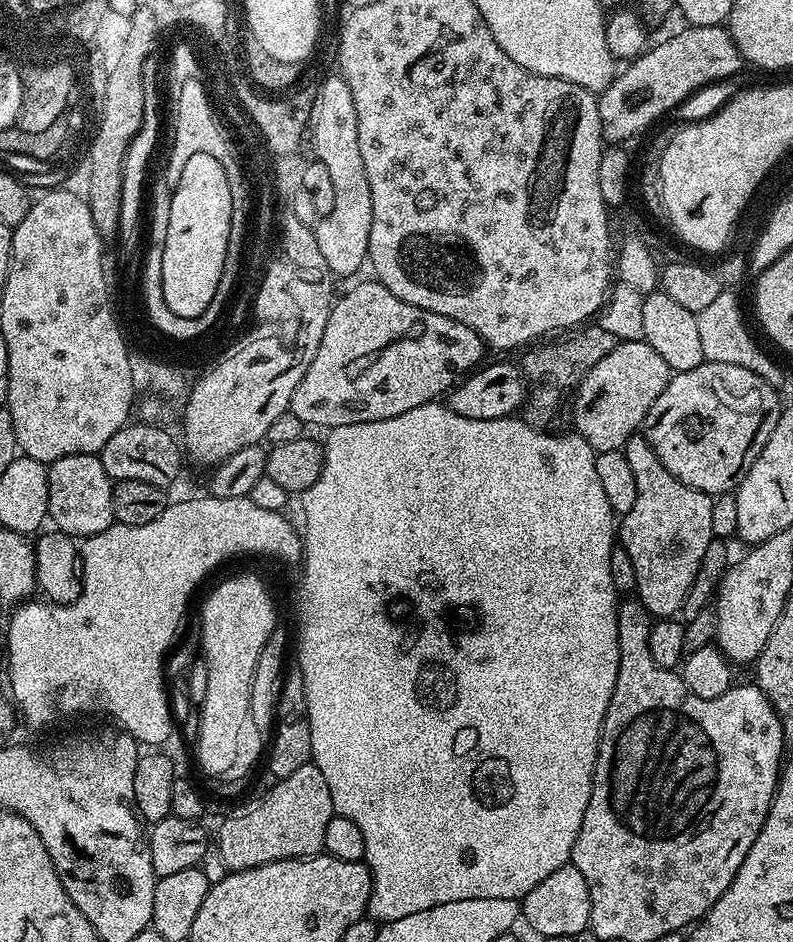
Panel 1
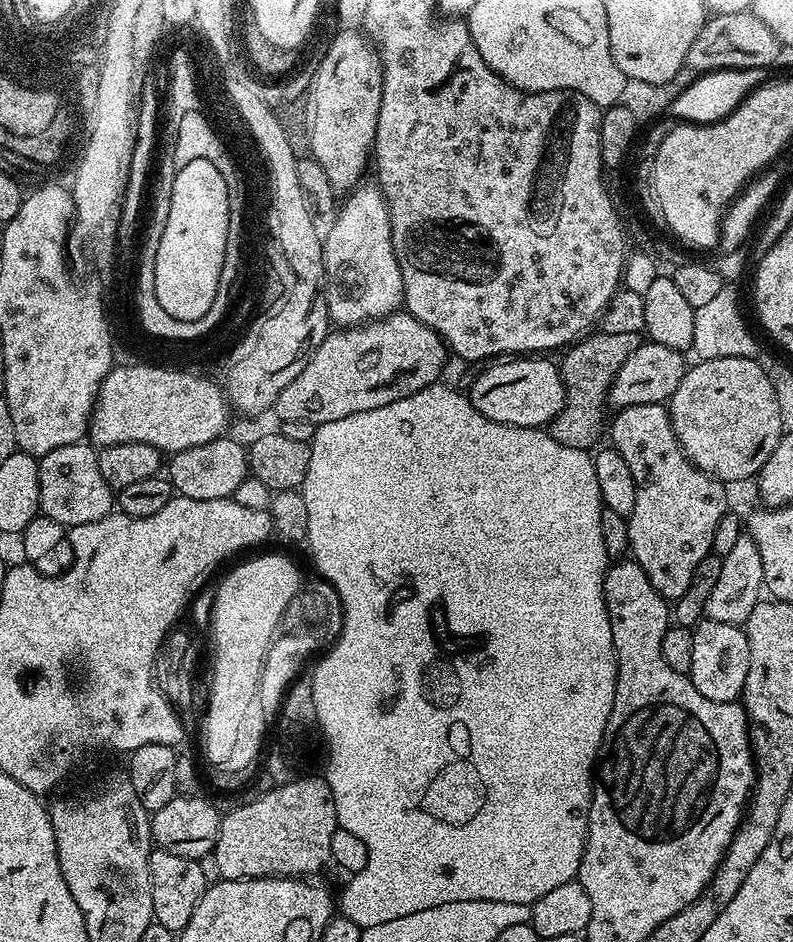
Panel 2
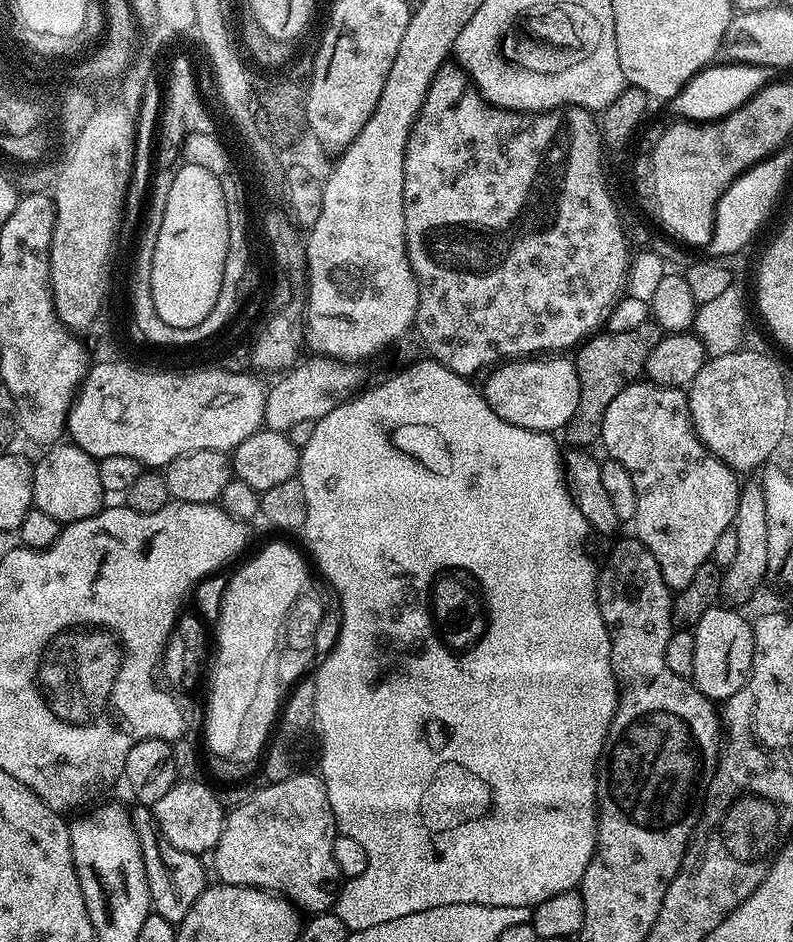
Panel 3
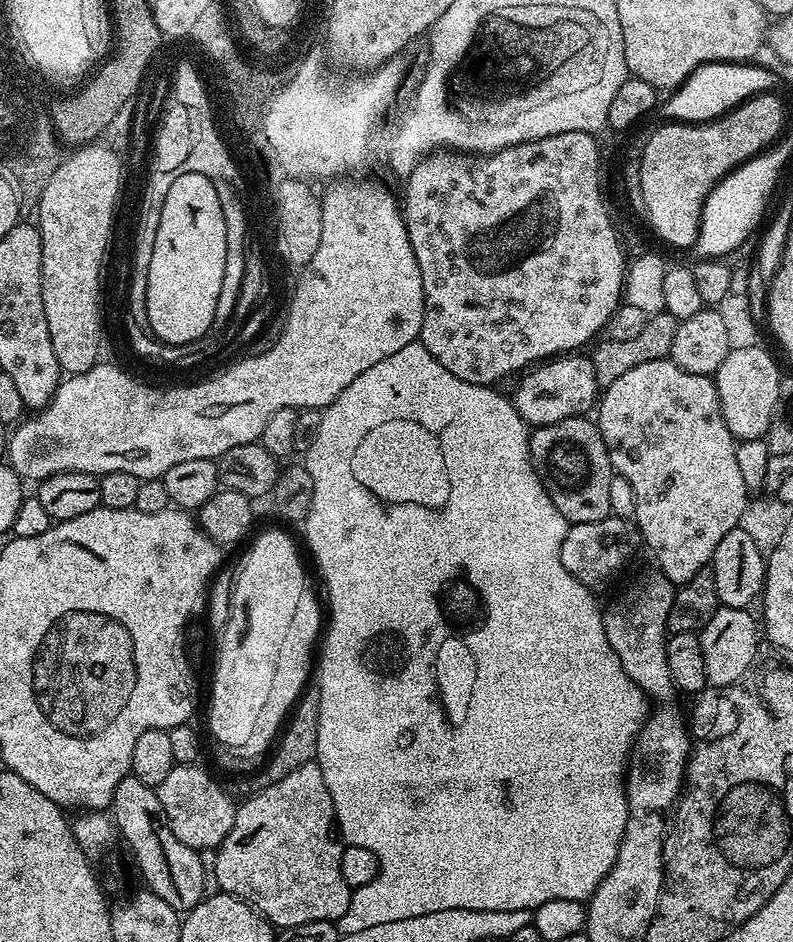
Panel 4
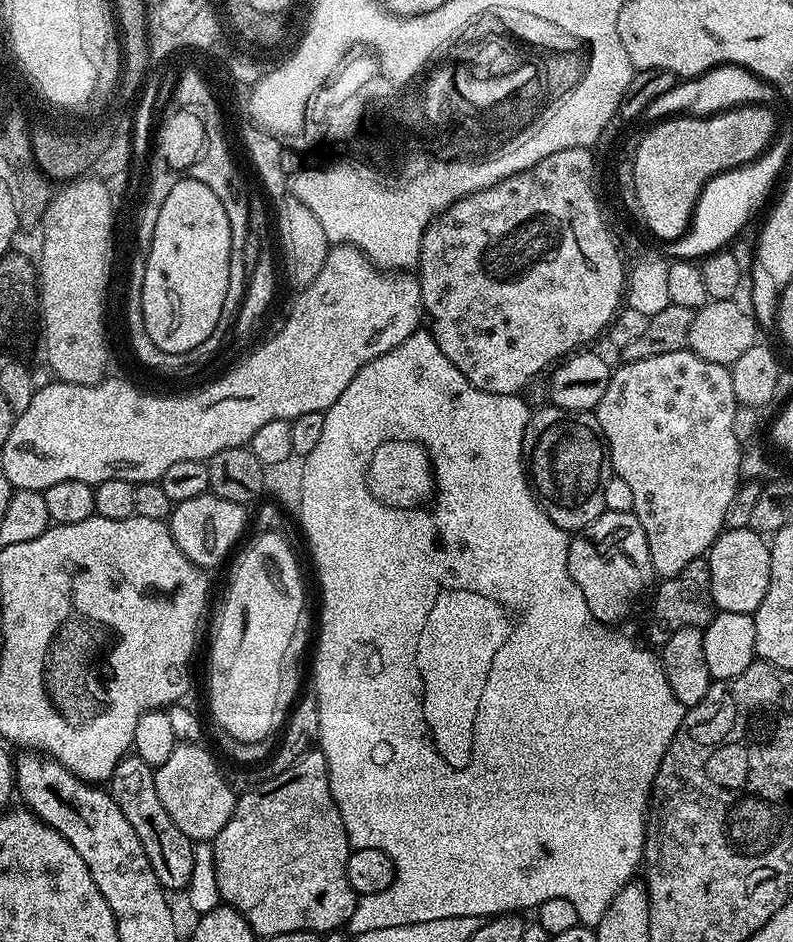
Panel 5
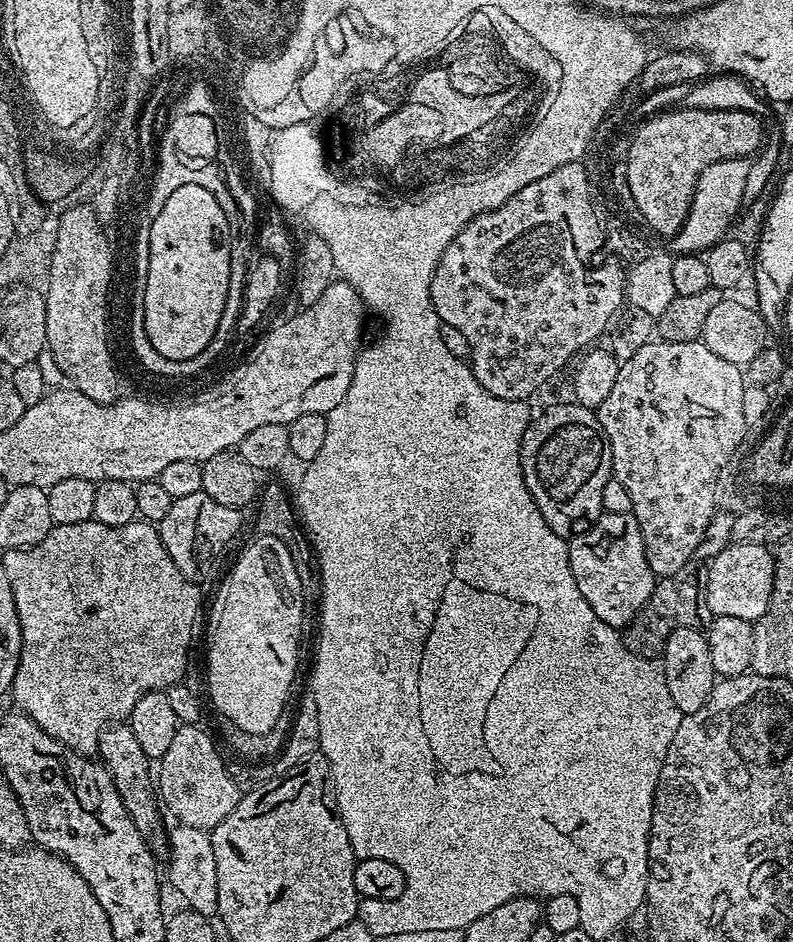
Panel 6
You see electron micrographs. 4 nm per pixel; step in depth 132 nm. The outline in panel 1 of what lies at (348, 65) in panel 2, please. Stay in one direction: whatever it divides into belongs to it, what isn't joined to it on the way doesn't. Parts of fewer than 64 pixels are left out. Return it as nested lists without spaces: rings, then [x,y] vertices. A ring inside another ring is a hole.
[[[328,83],[324,86],[316,102],[314,112],[315,139],[320,156],[324,157],[326,167],[331,169],[331,181],[334,188],[334,210],[326,215],[314,227],[318,238],[318,250],[322,250],[322,258],[326,258],[326,266],[330,266],[333,277],[352,276],[360,267],[365,267],[370,246],[370,222],[374,214],[374,202],[370,202],[370,178],[366,178],[366,166],[362,162],[362,149],[358,144],[358,110],[354,110],[354,94],[350,94],[350,86]]]

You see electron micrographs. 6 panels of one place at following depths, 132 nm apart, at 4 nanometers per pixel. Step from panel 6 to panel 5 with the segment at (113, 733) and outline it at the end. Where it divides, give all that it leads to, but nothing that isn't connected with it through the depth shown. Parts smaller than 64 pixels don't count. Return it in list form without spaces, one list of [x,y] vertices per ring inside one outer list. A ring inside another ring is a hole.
[[[129,754],[118,762],[110,781],[110,791],[118,810],[126,814],[126,822],[134,826],[134,834],[138,834],[138,842],[142,842],[142,850],[146,850],[146,858],[150,858],[158,882],[169,893],[183,893],[190,882],[190,874],[194,874],[194,842],[182,834],[182,830],[174,826],[170,814],[166,814],[166,806],[162,806],[154,786],[155,777],[153,765]]]

